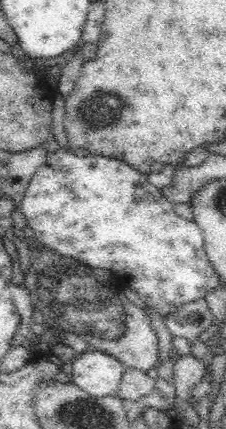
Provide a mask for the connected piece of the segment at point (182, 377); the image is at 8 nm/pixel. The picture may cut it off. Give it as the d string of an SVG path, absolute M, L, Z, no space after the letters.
M191 354L181 356L181 359L171 366L173 370L173 382L179 401L187 401L187 395L208 374L202 359L196 359Z

